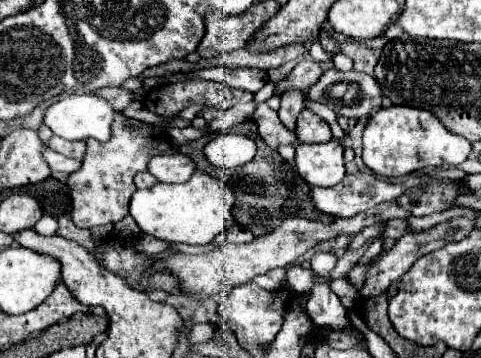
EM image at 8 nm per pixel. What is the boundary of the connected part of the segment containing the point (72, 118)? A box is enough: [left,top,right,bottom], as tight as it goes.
[44,93,118,141]

